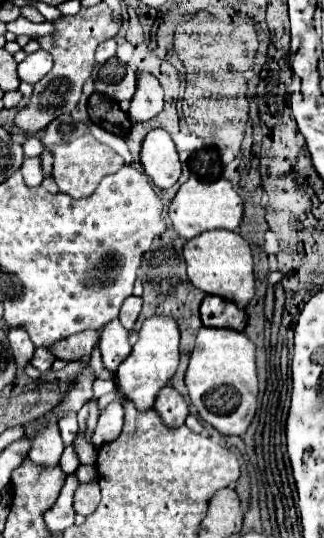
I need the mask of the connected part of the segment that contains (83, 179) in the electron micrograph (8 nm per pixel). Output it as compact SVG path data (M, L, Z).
M64 114L62 118L56 118L54 122L50 122L42 144L48 146L50 152L54 154L52 176L56 180L60 192L64 192L72 198L84 198L84 196L92 194L94 188L98 186L98 182L106 174L114 174L124 166L124 158L118 152L114 152L110 146L98 142L92 136L90 128L84 122L74 120L70 114Z

